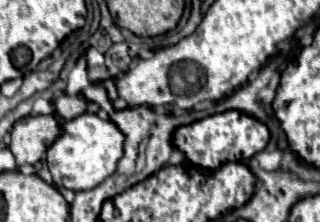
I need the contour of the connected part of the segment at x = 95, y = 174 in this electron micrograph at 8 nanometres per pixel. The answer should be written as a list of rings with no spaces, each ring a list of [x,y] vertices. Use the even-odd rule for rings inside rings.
[[[80,114],[74,120],[62,124],[60,138],[48,148],[46,164],[54,178],[56,186],[66,186],[74,192],[92,190],[100,182],[104,182],[112,172],[116,172],[116,164],[120,162],[124,146],[124,134],[112,120],[102,120],[98,114]]]

